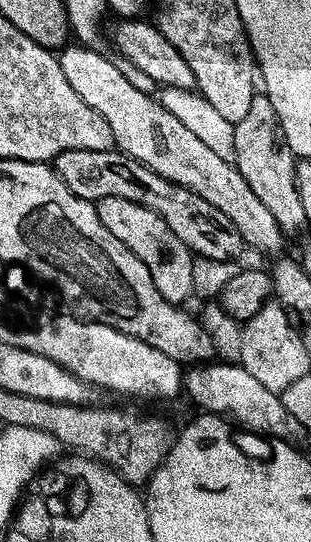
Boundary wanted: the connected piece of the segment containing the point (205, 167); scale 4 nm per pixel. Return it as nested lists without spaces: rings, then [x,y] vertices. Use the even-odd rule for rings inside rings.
[[[68,45],[59,52],[60,68],[70,81],[70,89],[94,109],[110,125],[115,150],[125,151],[130,157],[146,165],[163,179],[169,179],[188,191],[193,191],[202,201],[210,201],[214,209],[226,213],[234,221],[245,244],[256,251],[276,257],[286,242],[278,221],[262,200],[246,185],[246,177],[238,173],[236,164],[217,156],[192,130],[186,129],[174,114],[168,112],[149,92],[130,85],[119,62],[111,63],[99,50],[87,45]],[[280,251],[280,252],[279,252]]]

